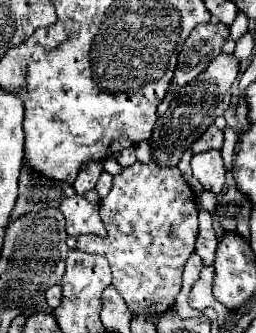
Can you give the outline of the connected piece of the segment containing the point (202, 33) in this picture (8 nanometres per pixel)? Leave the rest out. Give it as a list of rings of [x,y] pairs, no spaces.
[[[223,23],[197,25],[179,53],[177,73],[169,91],[179,91],[183,85],[193,81],[221,53],[221,47],[229,39],[229,35],[229,25]]]

